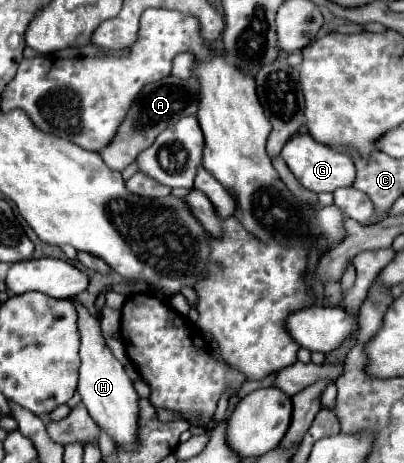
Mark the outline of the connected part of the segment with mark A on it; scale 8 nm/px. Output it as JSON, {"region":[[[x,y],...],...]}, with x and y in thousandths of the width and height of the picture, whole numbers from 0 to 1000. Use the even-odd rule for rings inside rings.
{"region":[[[416,164],[416,168],[401,168],[396,177],[361,181],[351,190],[351,203],[342,203],[342,212],[332,216],[332,229],[322,229],[322,242],[312,246],[302,272],[292,276],[292,289],[282,294],[282,302],[272,302],[272,315],[252,320],[243,333],[252,337],[252,346],[272,367],[302,371],[312,359],[322,359],[342,341],[351,324],[361,324],[381,307],[381,298],[401,281],[436,268],[455,251],[485,246],[490,212],[495,212],[495,186],[485,168],[446,173],[446,168]]]}

